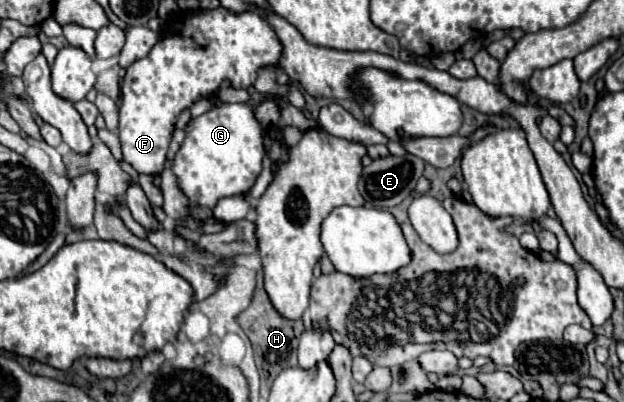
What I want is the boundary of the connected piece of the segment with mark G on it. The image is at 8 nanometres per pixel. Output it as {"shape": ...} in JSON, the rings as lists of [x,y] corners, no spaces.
{"shape":[[[253,94],[249,104],[225,104],[211,108],[209,112],[193,118],[193,126],[187,124],[187,138],[173,160],[173,172],[179,180],[185,196],[199,206],[213,208],[219,198],[243,194],[253,188],[263,168],[263,138],[253,110],[263,94]]]}

